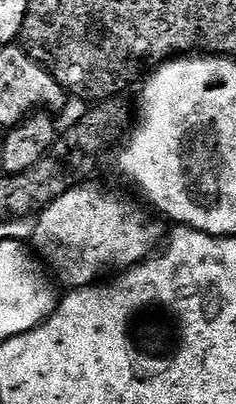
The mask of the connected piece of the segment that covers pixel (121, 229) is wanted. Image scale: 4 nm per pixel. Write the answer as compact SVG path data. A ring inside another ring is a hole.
M79 183L37 214L33 222L33 252L70 291L93 286L97 282L94 280L104 276L109 269L133 269L151 256L164 241L163 222L135 201L129 201L102 185Z

